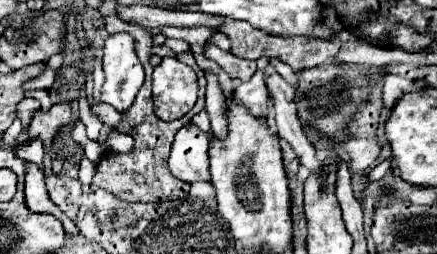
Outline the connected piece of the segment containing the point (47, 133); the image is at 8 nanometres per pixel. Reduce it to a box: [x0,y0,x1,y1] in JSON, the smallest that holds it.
[30,104,70,150]

